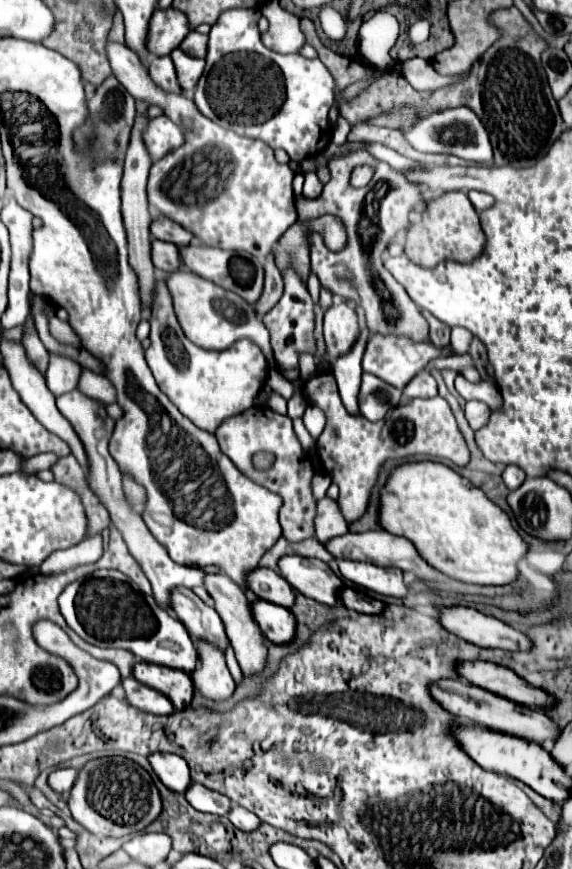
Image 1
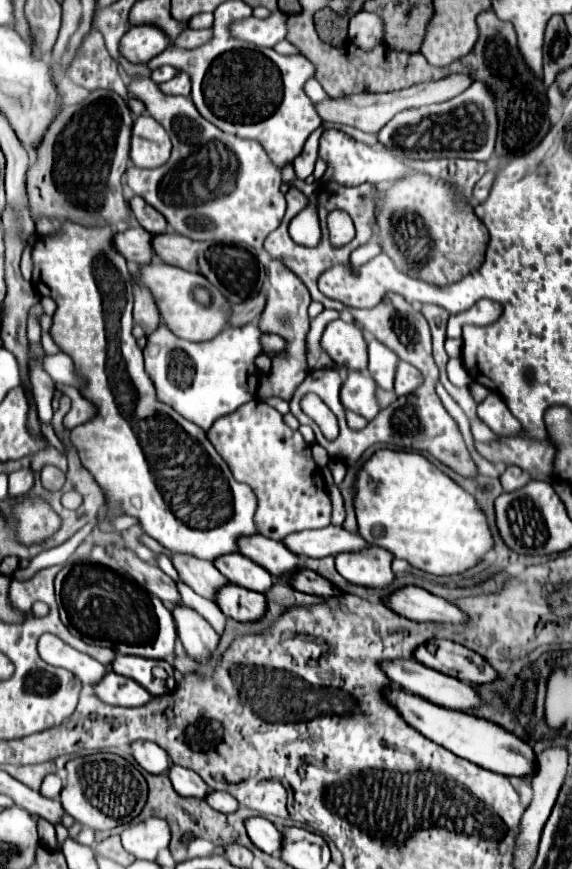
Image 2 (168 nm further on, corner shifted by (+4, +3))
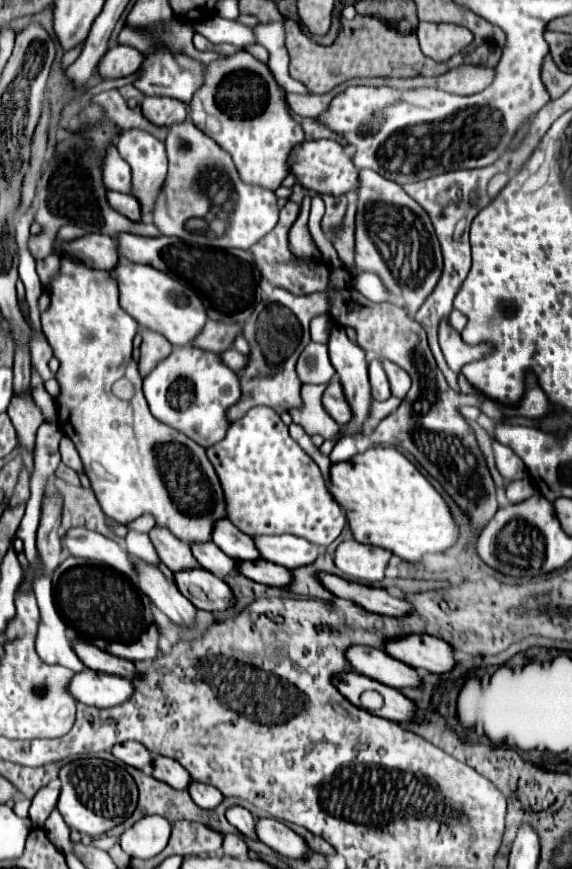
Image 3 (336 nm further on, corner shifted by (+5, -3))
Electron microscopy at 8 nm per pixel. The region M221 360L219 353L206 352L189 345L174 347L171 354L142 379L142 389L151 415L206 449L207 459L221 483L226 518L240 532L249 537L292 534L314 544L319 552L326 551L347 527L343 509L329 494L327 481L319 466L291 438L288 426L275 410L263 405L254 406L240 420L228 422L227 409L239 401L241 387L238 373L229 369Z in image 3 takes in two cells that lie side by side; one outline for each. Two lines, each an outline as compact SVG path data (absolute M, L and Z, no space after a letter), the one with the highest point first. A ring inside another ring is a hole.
M189 345L174 347L171 354L142 379L142 389L151 415L205 449L218 444L226 436L230 425L227 409L241 396L238 373L221 360L219 353Z
M254 406L254 408L251 408L249 412L245 413L243 418L230 423L226 436L223 440L220 440L218 444L207 448L206 455L207 459L211 462L212 468L215 469L215 473L217 473L217 477L219 477L219 483L221 483L221 488L225 499L225 512L227 520L231 521L236 528L239 528L240 532L248 534L249 537L255 535L292 534L293 536L307 540L310 544L314 544L315 547L318 547L319 552L322 552L326 551L331 542L339 537L339 535L342 534L342 530L347 527L344 511L341 507L339 507L339 504L333 500L331 494L329 494L327 490L327 481L324 480L321 469L317 466L316 462L312 460L311 456L308 456L308 454L300 448L299 444L291 438L288 426L283 423L280 415L268 406Z

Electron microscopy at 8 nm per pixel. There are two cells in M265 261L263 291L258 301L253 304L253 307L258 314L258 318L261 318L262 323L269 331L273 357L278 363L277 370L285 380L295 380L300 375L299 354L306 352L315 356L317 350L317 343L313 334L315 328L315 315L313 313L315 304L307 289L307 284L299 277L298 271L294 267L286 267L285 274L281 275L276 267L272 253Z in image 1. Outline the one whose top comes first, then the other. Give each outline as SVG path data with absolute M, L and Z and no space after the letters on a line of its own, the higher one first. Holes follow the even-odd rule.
M271 253L265 261L263 291L262 294L260 294L258 301L253 304L253 307L258 314L258 318L263 317L264 314L274 308L274 305L282 298L284 290L284 275L281 275L279 269L277 269L274 255Z
M292 266L286 267L284 278L284 290L282 298L274 305L272 310L261 317L262 323L266 326L270 334L270 345L272 346L273 357L278 363L277 370L285 380L295 380L299 378L300 367L298 366L299 354L306 352L315 356L316 345L314 338L314 318L315 304L311 294L307 289L307 284L299 277L298 271Z

